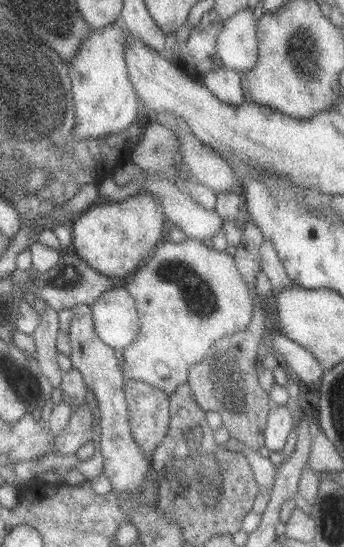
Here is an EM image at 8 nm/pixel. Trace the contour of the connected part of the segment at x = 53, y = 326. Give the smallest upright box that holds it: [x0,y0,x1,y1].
[30,305,61,390]

